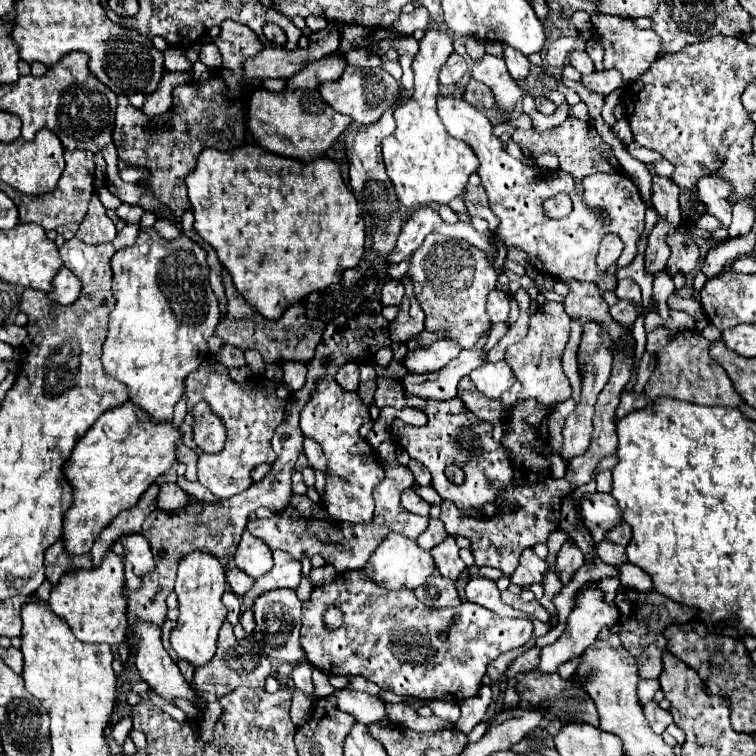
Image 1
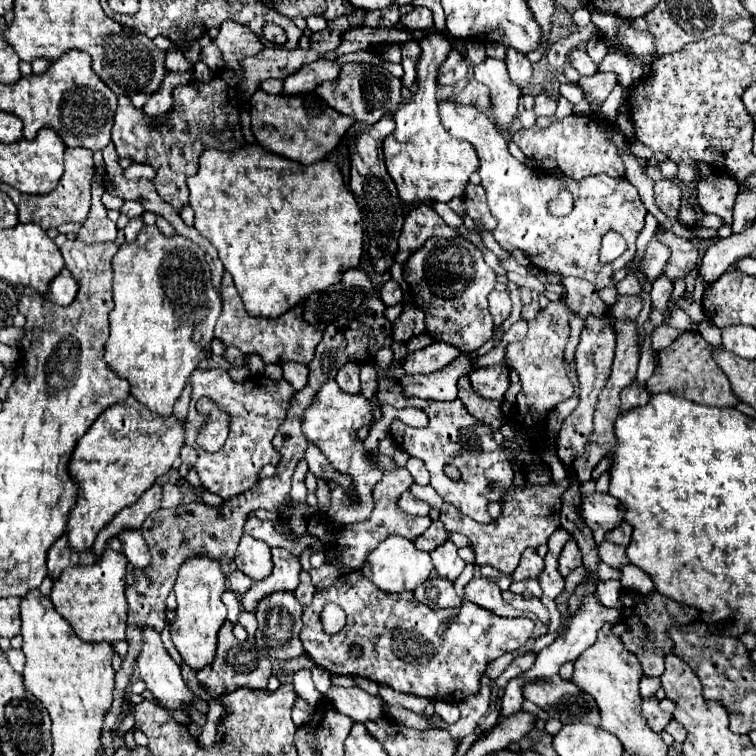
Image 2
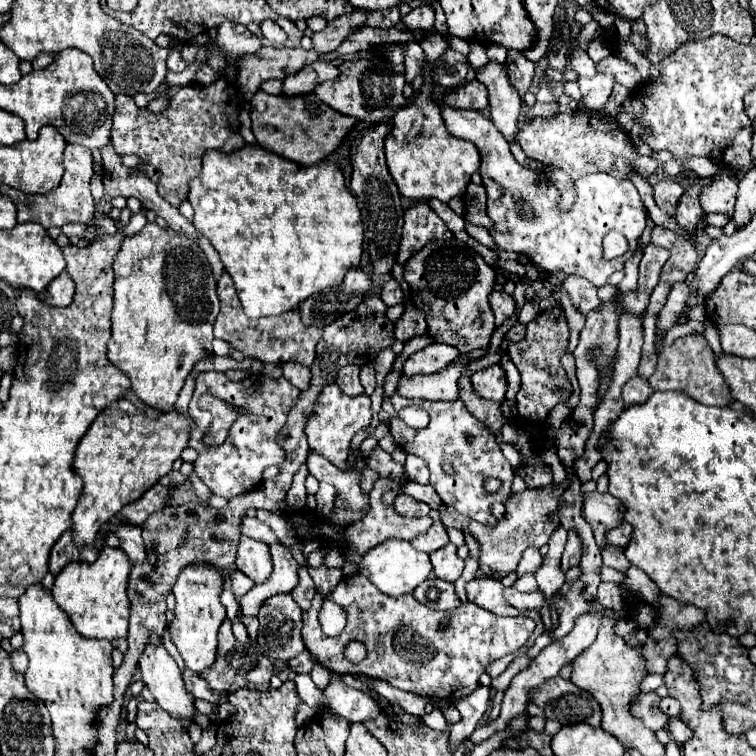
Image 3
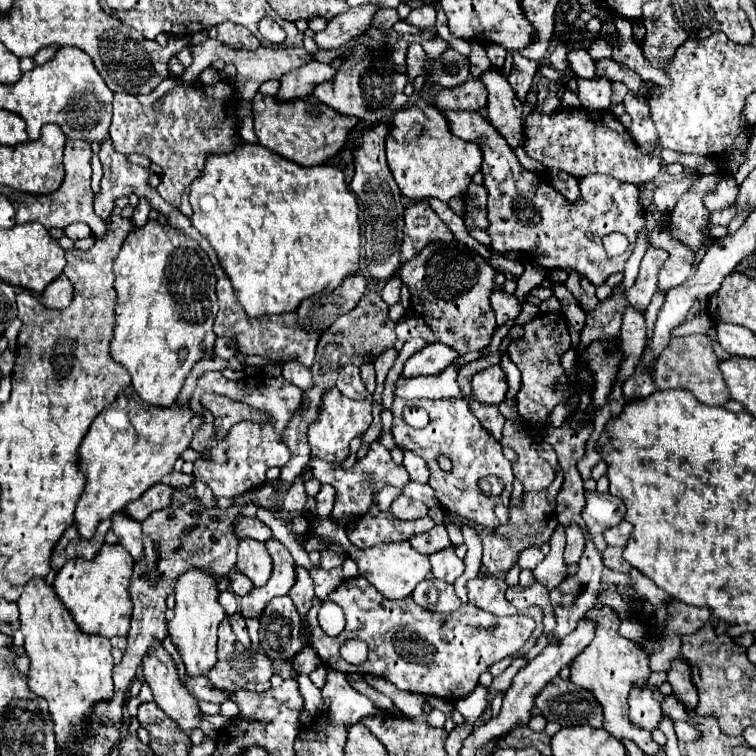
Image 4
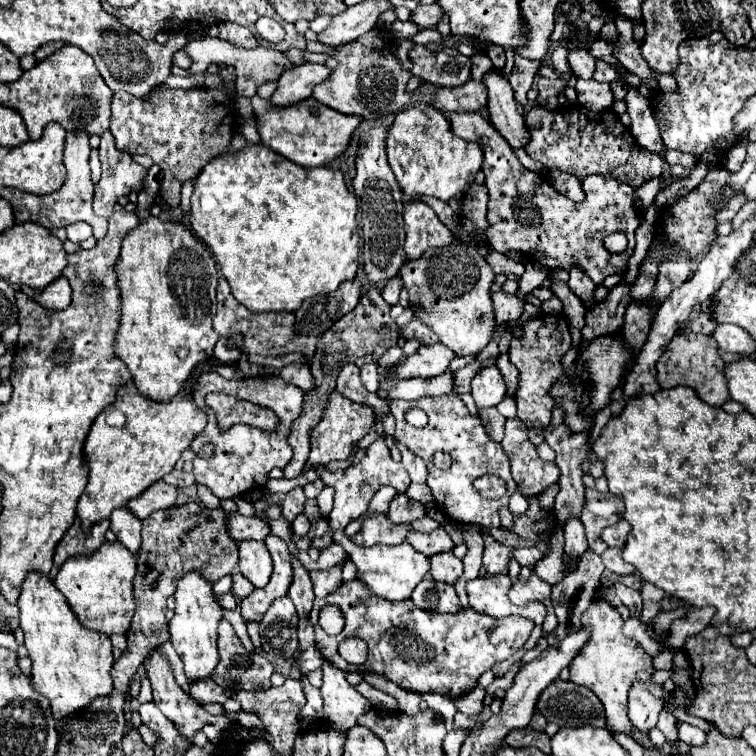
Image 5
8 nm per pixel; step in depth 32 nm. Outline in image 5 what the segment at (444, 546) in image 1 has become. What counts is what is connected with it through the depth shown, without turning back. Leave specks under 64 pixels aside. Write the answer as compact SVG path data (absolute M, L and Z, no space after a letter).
M452 552L434 554L430 558L430 576L436 582L454 584L462 576L462 560L458 560Z

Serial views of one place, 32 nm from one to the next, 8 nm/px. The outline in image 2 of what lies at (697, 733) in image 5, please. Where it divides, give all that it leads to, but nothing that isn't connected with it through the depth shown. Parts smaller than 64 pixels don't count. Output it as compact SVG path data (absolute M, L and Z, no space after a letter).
M672 720L668 726L666 726L666 732L676 740L676 742L684 742L686 740L686 736L688 736L688 732L686 732L686 728L680 724L680 722L676 722L676 720Z

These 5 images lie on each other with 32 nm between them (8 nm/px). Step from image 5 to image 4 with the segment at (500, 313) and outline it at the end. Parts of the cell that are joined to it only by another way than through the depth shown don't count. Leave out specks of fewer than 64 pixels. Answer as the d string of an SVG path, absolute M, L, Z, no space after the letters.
M504 290L492 292L490 302L492 302L492 308L496 312L496 324L498 326L502 326L506 322L506 318L508 320L516 320L520 310L522 310L522 304L516 300L516 296L506 294Z

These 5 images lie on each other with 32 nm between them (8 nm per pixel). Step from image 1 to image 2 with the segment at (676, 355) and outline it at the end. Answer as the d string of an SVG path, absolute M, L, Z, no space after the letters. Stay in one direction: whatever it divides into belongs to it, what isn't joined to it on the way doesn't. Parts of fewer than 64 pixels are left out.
M688 332L658 352L658 366L646 384L652 394L672 392L706 406L734 406L738 402L738 398L732 394L728 378L718 364L714 364L710 344L698 332Z

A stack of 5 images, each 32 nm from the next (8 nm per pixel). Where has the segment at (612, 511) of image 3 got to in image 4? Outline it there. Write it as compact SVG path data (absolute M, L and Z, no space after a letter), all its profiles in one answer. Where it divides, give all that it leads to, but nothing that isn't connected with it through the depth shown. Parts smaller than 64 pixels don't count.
M588 492L588 500L582 512L582 518L586 522L588 534L596 546L598 552L604 552L608 546L604 542L602 532L606 528L616 526L624 518L626 506L620 498L612 494L598 494L598 492Z

